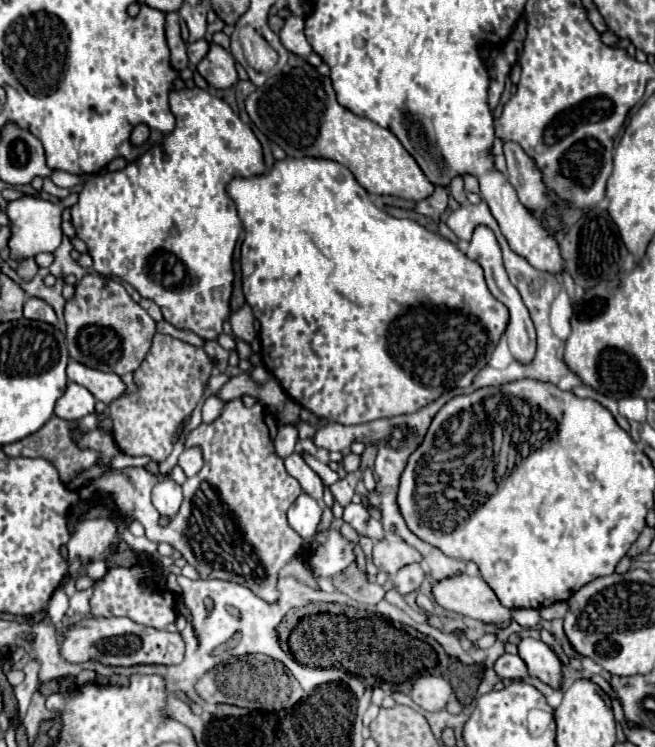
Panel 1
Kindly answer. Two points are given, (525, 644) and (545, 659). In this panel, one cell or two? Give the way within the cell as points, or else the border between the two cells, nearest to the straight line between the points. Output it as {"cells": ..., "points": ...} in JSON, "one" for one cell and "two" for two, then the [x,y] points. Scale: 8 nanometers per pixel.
{"cells":"one","points":[[546,657]]}

